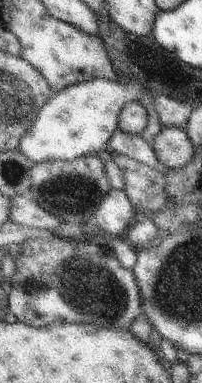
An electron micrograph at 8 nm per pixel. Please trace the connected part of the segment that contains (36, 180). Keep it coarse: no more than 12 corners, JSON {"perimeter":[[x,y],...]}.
{"perimeter":[[94,154],[31,168],[30,195],[64,223],[93,221],[111,185]]}

